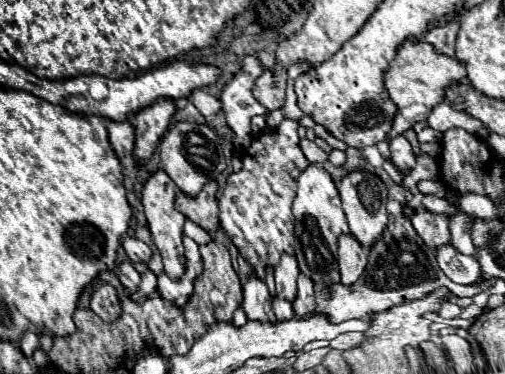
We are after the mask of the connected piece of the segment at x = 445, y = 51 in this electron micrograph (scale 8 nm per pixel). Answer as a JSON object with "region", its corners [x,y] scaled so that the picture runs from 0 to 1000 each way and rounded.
{"region":[[[905,45],[897,56],[889,56],[889,67],[881,72],[857,72],[850,67],[850,88],[838,99],[842,115],[857,120],[861,142],[869,147],[885,147],[897,152],[901,147],[901,94],[905,94]]]}

